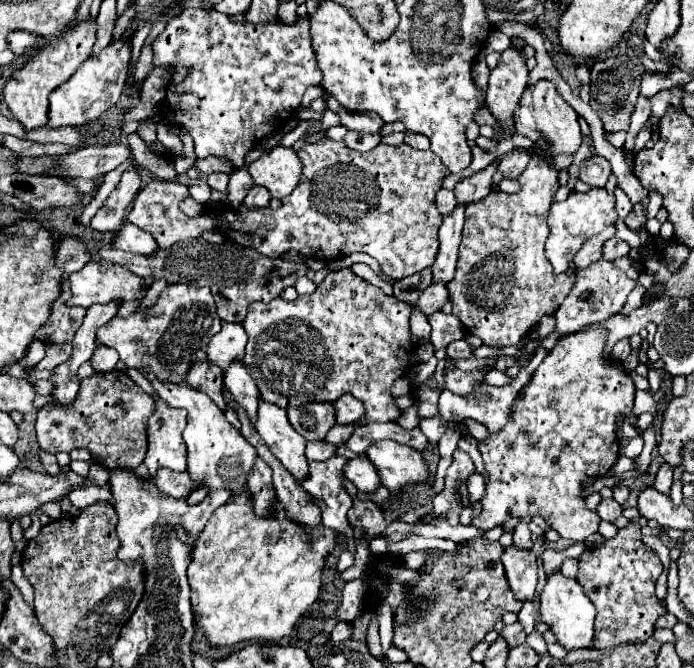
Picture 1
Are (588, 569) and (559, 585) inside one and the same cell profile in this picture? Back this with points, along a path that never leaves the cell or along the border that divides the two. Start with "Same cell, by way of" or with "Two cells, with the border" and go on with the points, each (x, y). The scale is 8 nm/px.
Two cells, with the border (576, 579), (584, 588), (584, 593), (590, 598), (597, 611), (594, 648)

